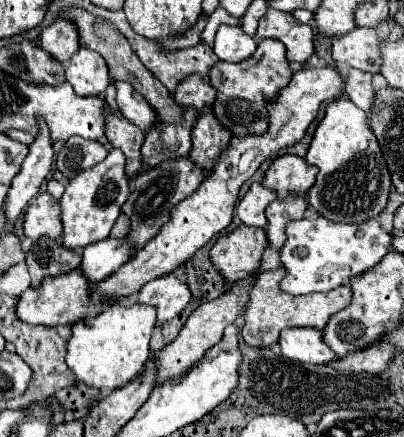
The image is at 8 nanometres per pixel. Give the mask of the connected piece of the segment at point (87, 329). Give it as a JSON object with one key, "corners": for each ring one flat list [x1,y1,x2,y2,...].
{"corners":[[133,302,129,306,125,304,109,304,105,312,93,316,93,318,83,318,73,324,73,336,67,342,67,364,75,372,79,382,85,382,91,388,105,388,105,390,115,390,121,388,123,384,131,382,145,366,149,358,149,342,151,334,157,324,157,308,143,304,143,302]]}

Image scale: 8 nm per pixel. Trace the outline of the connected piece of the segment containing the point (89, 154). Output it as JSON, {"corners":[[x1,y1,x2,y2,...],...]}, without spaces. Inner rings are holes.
{"corners":[[71,136,63,144,63,148,59,150,59,154,55,158,57,171,55,171,53,178,56,180,63,179,63,176,73,178,77,172,101,162,105,156,107,156,107,150,103,148,103,144,85,140,81,136]]}

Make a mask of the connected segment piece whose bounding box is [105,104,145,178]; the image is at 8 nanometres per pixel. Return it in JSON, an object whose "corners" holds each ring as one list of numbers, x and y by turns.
{"corners":[[105,104,105,136,113,148,119,148,127,156,125,168,129,172,129,178,135,176,135,172,141,170,139,150,145,140,145,132,129,122,121,112,113,112,111,106]]}

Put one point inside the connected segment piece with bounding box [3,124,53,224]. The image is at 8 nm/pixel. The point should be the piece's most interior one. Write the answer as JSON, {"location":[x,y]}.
{"location":[26,185]}

